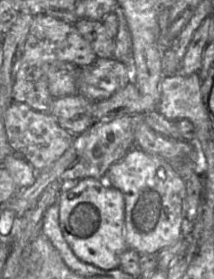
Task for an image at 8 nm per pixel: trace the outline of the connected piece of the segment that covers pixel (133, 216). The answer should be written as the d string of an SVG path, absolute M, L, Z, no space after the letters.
M132 147L107 170L101 180L124 195L126 249L133 249L139 254L157 253L182 237L186 186L182 177L164 158Z

